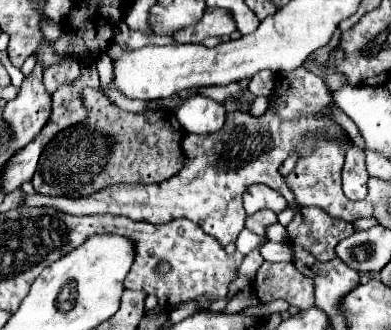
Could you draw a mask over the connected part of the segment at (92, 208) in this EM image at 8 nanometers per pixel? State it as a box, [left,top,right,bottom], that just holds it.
[23,66,343,246]

